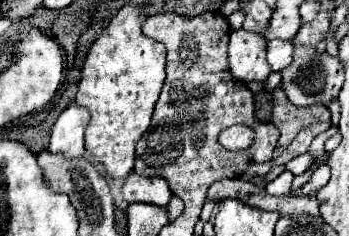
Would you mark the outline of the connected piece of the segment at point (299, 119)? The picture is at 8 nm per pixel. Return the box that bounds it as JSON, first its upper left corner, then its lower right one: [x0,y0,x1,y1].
[271,87,331,155]

